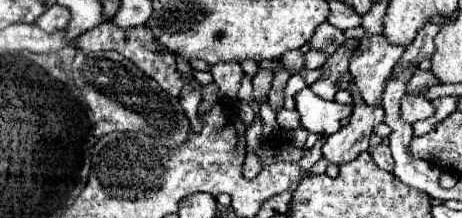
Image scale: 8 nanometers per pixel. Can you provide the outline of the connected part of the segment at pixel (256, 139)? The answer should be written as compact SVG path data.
M251 102L250 106L252 107L253 110L255 110L256 113L256 118L252 125L247 129L246 131L246 150L247 152L254 152L254 149L259 147L261 145L261 142L263 139L262 135L262 123L261 123L261 118L259 114L259 108L258 108L258 103L257 102Z

